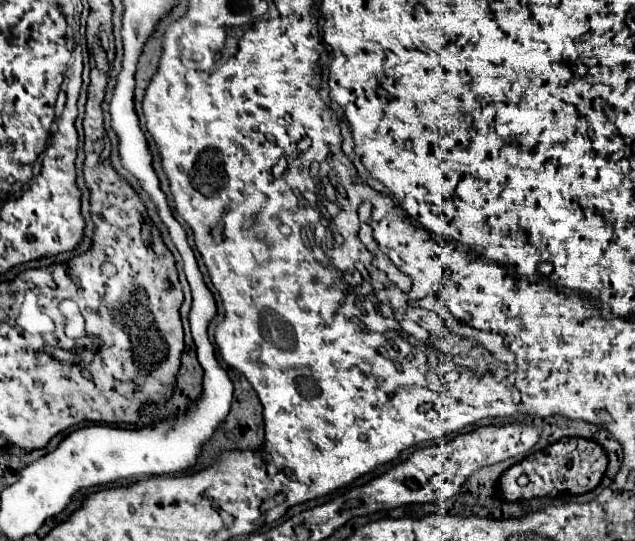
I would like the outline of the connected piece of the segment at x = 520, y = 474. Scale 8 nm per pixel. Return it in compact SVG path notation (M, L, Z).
M564 437L562 441L548 445L546 449L536 451L520 463L512 465L502 475L502 497L506 497L506 501L532 497L560 497L562 491L570 495L582 495L600 483L606 465L606 451L598 443L582 437Z

